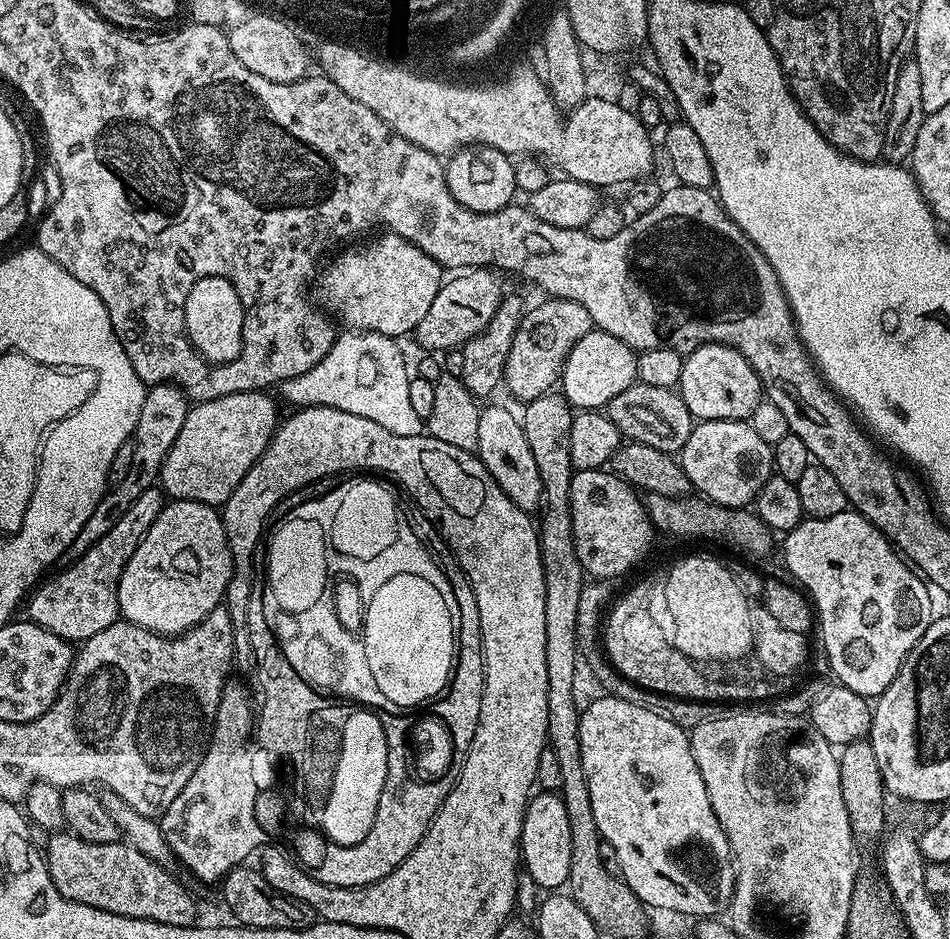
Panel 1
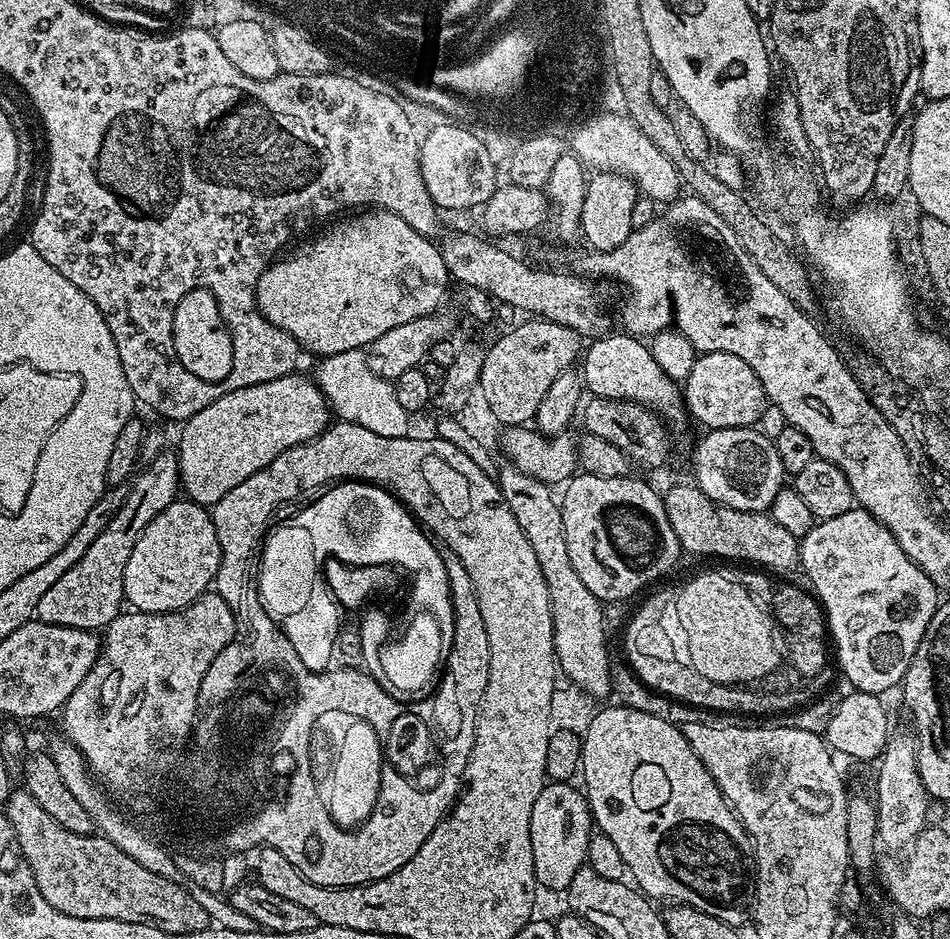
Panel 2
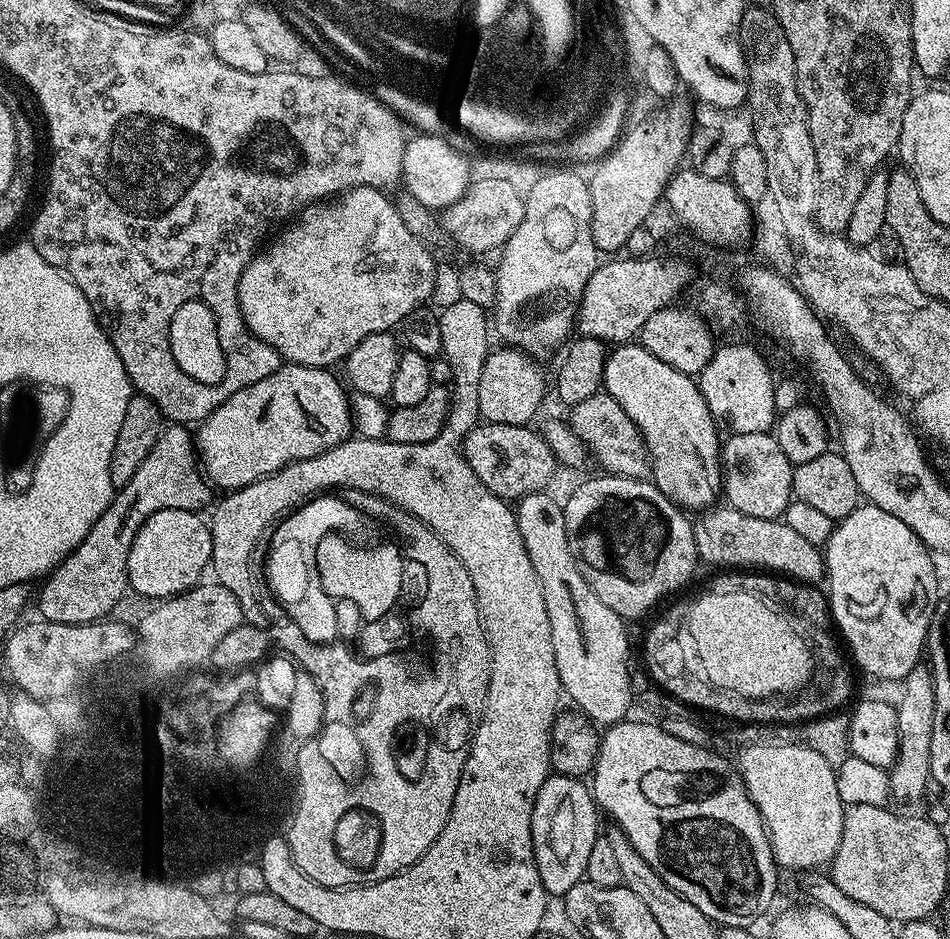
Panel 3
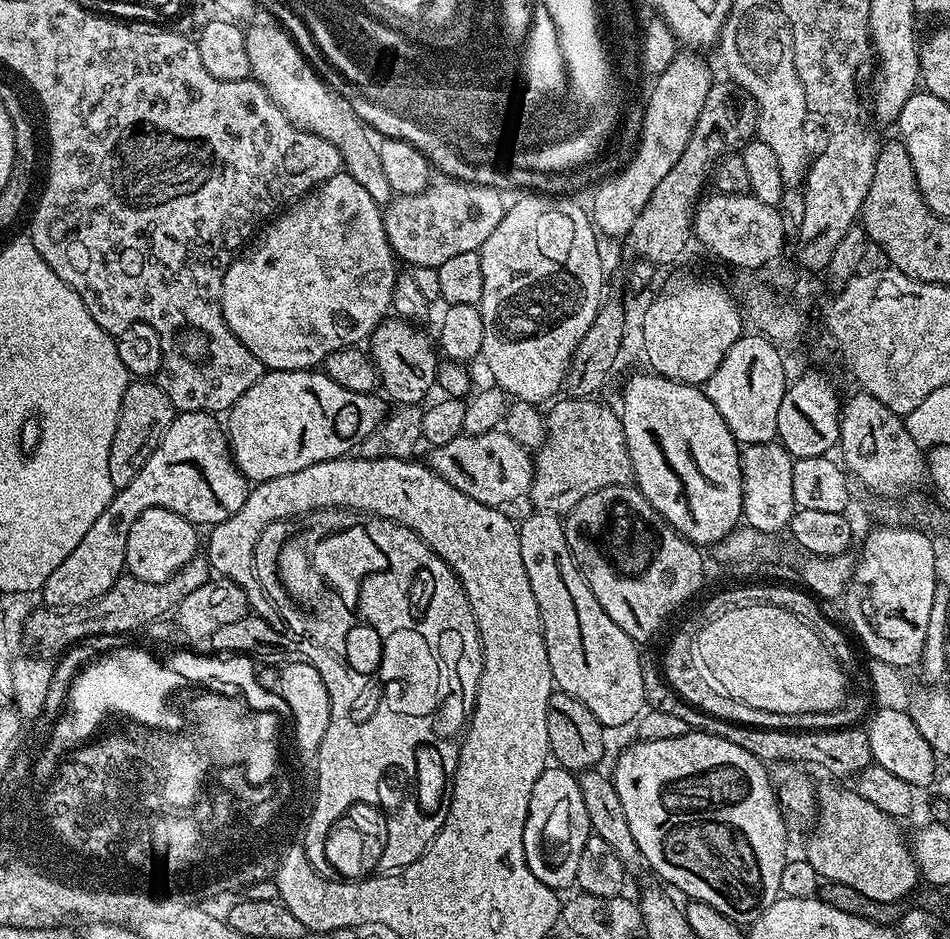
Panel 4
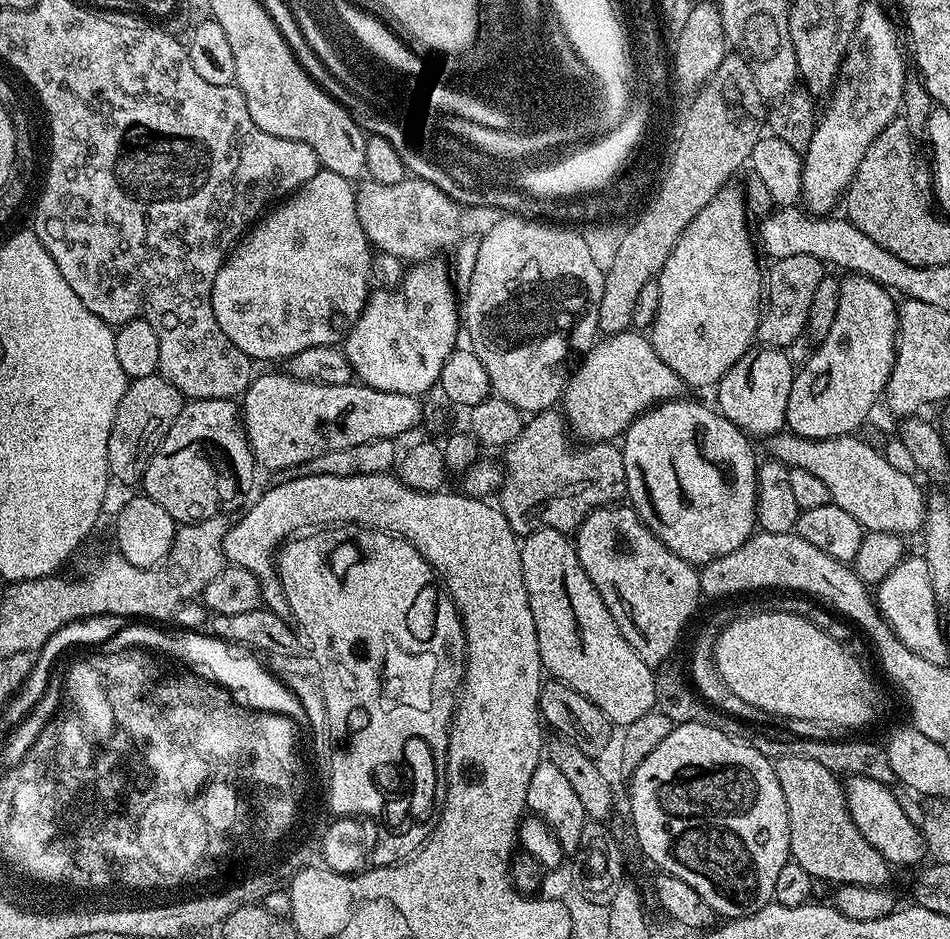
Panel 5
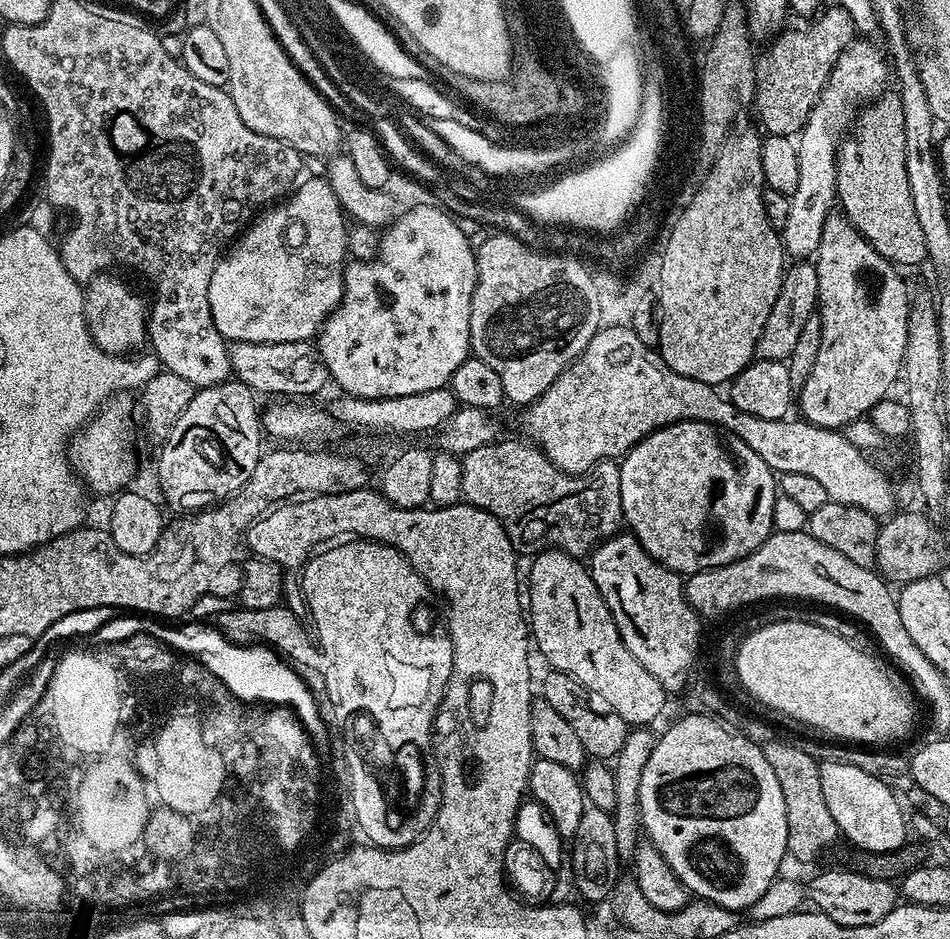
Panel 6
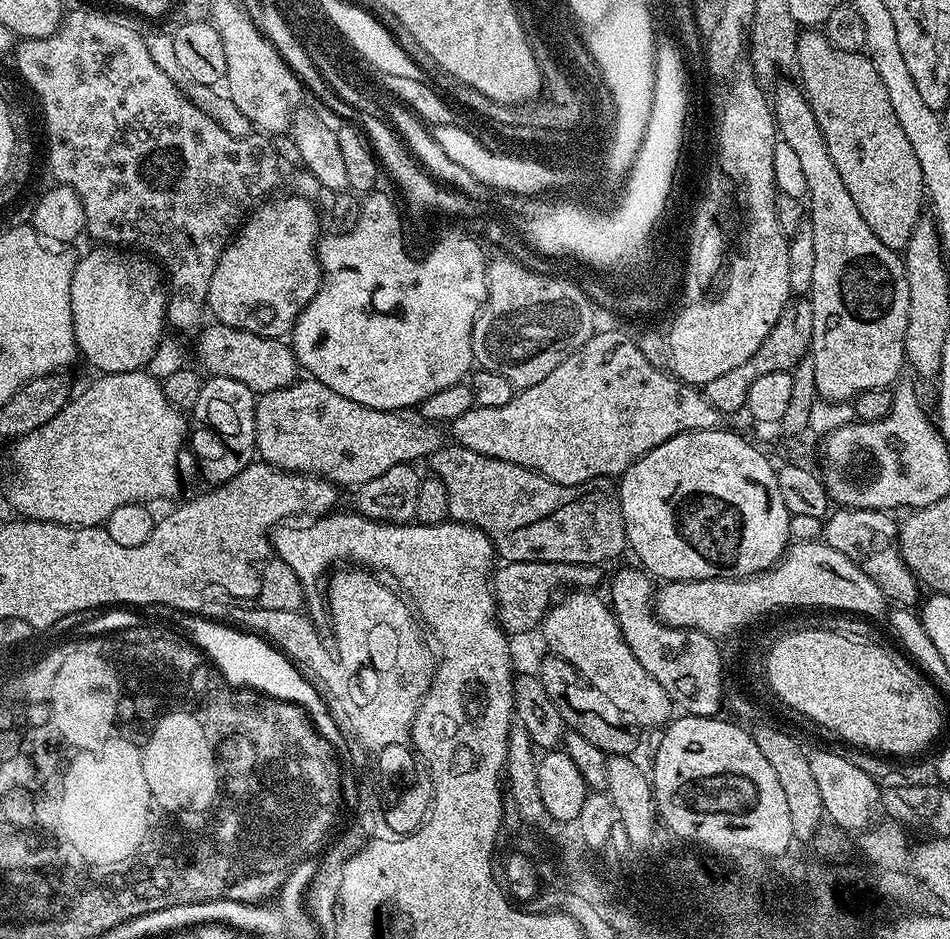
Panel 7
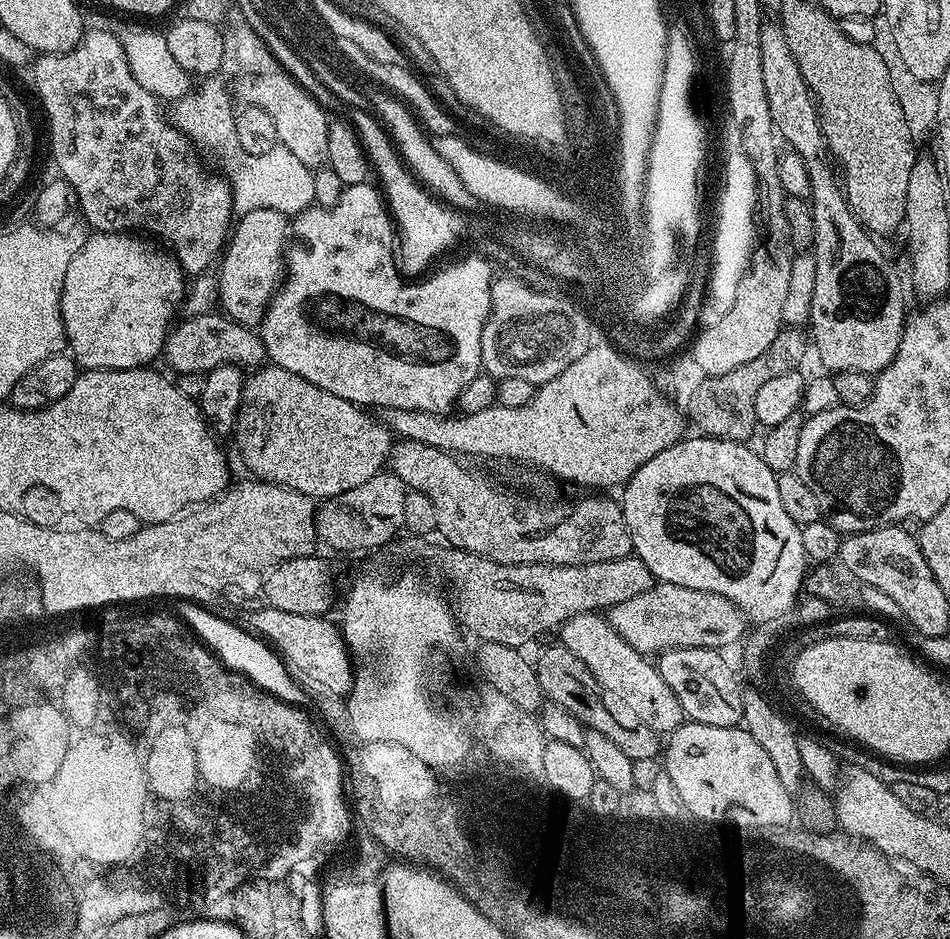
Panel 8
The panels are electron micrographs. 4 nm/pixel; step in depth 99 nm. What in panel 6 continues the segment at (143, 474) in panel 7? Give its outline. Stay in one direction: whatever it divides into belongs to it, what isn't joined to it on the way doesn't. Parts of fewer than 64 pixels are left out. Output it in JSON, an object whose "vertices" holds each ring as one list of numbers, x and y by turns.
{"vertices":[[117,394,113,396,111,400,106,401,106,403,100,408,100,411,97,412,96,415,93,416,92,419,89,420,88,423,85,424,84,427,72,437,66,449,67,455,70,457,70,463,76,470,76,475,80,477,85,489,87,489,89,493,97,492,100,496,109,495,108,497,111,497,113,494,119,493,121,490,127,489,129,485,131,485,128,483,131,482,132,475,136,472,136,424,132,421,132,404,134,408,134,400,133,397,132,400,130,397,131,395,128,394]]}

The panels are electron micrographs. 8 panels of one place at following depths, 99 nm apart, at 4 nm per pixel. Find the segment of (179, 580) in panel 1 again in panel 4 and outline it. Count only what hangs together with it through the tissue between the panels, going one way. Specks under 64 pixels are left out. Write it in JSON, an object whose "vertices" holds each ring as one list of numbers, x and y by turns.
{"vertices":[[165,508,142,510,138,518,130,526,130,534,124,547,124,563,127,575,138,578,142,582,166,582,182,566,186,566,198,554,202,544,197,525,191,524,182,514,174,514]]}

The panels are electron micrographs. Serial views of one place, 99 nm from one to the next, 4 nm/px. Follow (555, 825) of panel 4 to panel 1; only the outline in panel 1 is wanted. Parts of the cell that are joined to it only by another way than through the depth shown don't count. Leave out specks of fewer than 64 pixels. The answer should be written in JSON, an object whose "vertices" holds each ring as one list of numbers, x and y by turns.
{"vertices":[[540,790,529,799,520,835,520,859,523,871,530,874,538,889,560,890,567,885,570,874,570,822,566,819,564,800,557,793]]}

